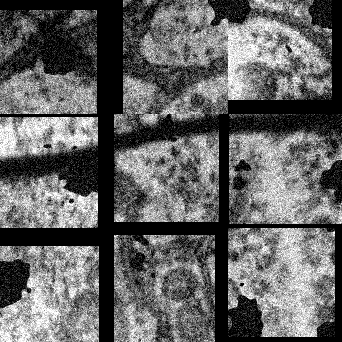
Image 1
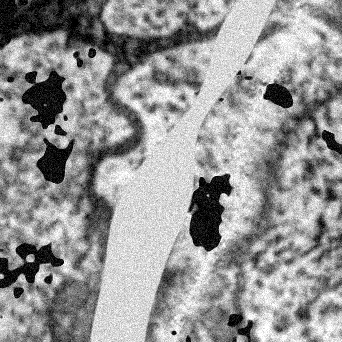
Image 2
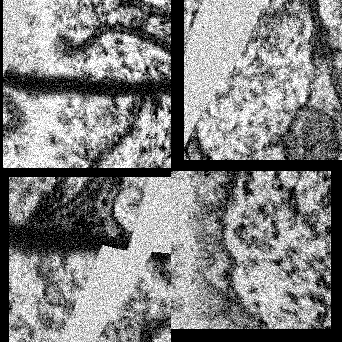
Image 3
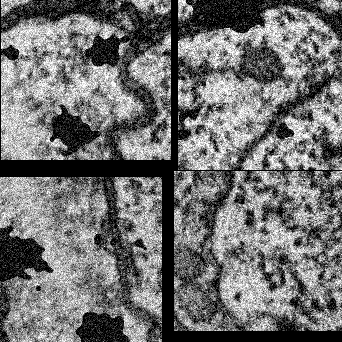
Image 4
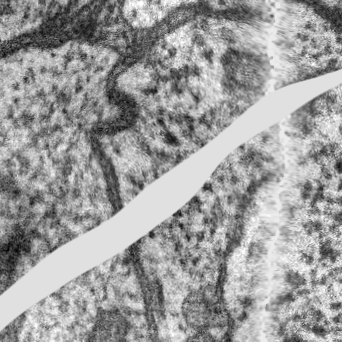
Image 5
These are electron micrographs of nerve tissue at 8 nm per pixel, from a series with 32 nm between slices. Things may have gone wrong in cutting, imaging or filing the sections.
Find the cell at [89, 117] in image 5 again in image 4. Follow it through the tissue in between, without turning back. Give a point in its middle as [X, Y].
[32, 111]

